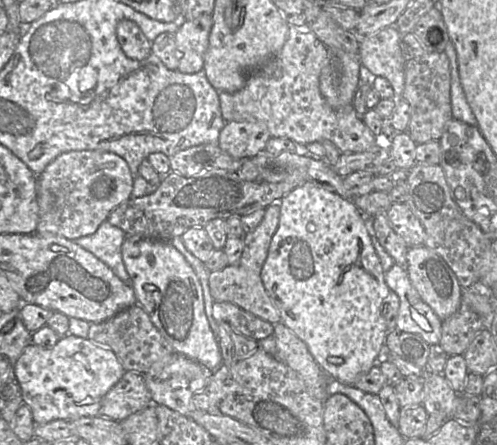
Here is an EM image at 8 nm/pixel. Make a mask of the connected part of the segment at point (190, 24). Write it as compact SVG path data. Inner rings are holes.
M205 15L192 21L184 21L179 26L174 33L176 48L181 54L176 70L182 73L197 73L203 70L212 25L212 16Z

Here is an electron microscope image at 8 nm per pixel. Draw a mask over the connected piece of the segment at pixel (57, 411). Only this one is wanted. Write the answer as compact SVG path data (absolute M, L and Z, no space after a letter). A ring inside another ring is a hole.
M71 334L60 337L50 349L28 344L15 364L23 403L30 407L35 424L98 416L103 397L125 372L111 349Z

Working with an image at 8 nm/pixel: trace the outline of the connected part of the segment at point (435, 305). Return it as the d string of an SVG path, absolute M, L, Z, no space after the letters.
M425 245L409 248L406 270L421 299L442 321L457 312L461 305L463 288L455 273L438 253Z

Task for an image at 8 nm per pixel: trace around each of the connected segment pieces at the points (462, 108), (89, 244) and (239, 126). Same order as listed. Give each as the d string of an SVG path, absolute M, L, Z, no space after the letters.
M450 41L446 45L445 53L449 58L451 70L451 107L452 118L477 126L477 119L467 102L458 69L457 53L454 44Z
M103 222L97 231L92 235L77 238L74 242L85 250L91 252L99 260L105 263L123 282L130 284L130 277L125 268L122 258L122 244L128 236L120 228L111 225L109 222Z
M248 121L226 122L219 134L218 146L237 159L248 159L265 150L272 136L267 129Z

